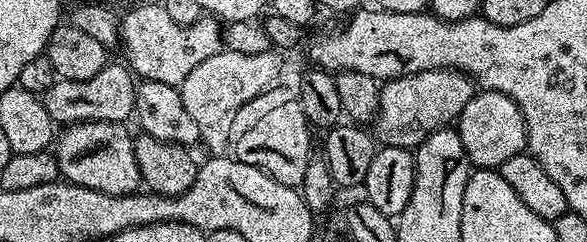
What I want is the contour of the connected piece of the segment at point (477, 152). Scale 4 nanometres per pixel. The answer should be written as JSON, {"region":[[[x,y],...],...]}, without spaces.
{"region":[[[481,90],[462,109],[458,120],[462,147],[468,154],[468,162],[476,169],[498,169],[510,157],[525,154],[528,134],[522,113],[516,102],[497,91]]]}

